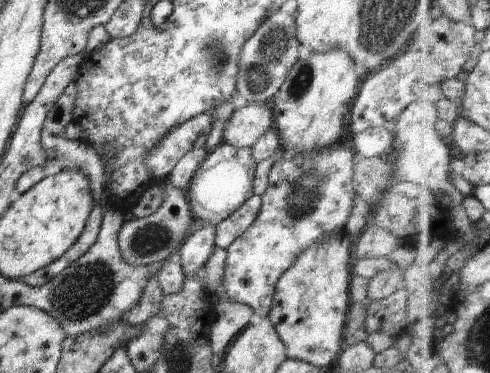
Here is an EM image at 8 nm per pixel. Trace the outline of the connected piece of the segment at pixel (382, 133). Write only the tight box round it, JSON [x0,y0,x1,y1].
[353,127,394,159]

